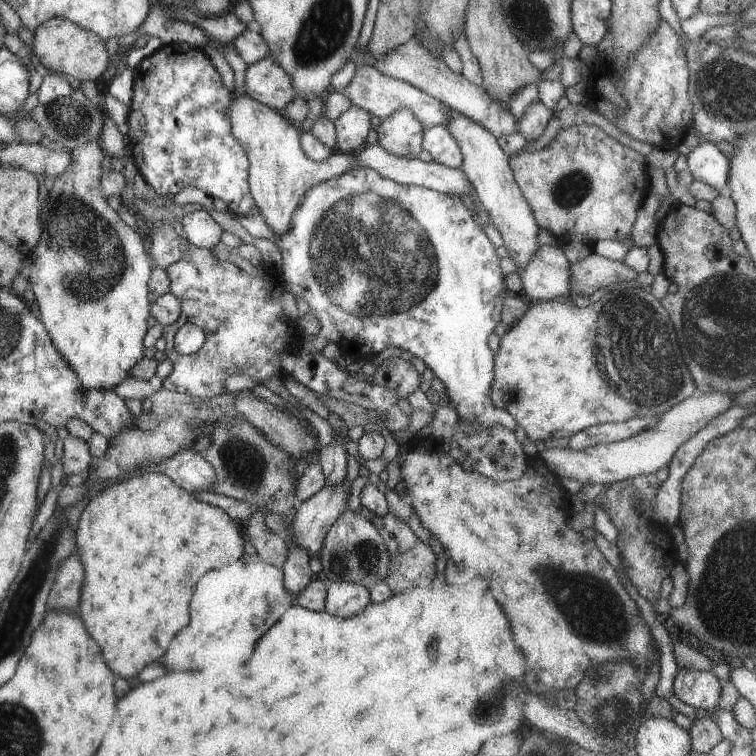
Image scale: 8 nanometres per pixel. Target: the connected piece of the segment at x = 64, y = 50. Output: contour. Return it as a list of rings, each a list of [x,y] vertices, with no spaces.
[[[51,18],[37,26],[33,34],[34,42],[31,44],[31,50],[37,57],[35,64],[42,63],[54,73],[74,76],[82,82],[97,81],[108,68],[111,57],[106,48],[106,41],[65,18]]]

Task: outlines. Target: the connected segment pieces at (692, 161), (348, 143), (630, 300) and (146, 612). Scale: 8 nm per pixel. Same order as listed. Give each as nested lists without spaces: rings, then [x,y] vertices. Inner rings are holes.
[[[712,141],[702,142],[687,155],[687,166],[696,181],[705,182],[722,194],[728,191],[730,159]]]
[[[356,105],[350,106],[333,123],[336,128],[336,151],[357,153],[367,145],[372,114]]]
[[[631,286],[610,291],[597,302],[591,302],[585,307],[580,307],[572,300],[567,300],[566,298],[538,301],[525,312],[520,320],[508,328],[499,342],[499,348],[496,352],[493,352],[493,355],[495,364],[494,382],[491,388],[493,404],[510,414],[518,423],[518,426],[525,430],[526,436],[528,436],[531,442],[546,442],[551,438],[570,438],[573,434],[592,425],[621,423],[635,416],[663,415],[675,404],[693,396],[693,392],[696,390],[696,384],[692,376],[690,376],[688,366],[686,366],[684,356],[682,356],[680,350],[677,331],[674,330],[674,323],[670,322],[670,316],[668,316],[666,309],[662,306],[661,301],[652,295],[652,293],[648,293],[641,288],[632,288]],[[604,344],[610,344],[614,348],[614,356],[600,356],[602,360],[598,360],[598,354],[600,354],[600,350],[602,350]]]
[[[142,473],[134,475],[132,478],[118,483],[116,486],[110,486],[106,488],[96,496],[92,498],[86,504],[86,507],[82,510],[80,519],[78,520],[78,528],[75,532],[76,548],[75,552],[82,558],[82,564],[84,566],[84,582],[82,583],[82,594],[80,597],[78,614],[88,630],[88,634],[98,642],[98,646],[102,648],[102,656],[106,658],[106,664],[112,668],[112,672],[120,678],[134,678],[144,666],[152,664],[154,658],[160,660],[162,654],[166,654],[174,634],[178,634],[178,630],[182,630],[182,626],[186,626],[186,622],[190,620],[190,598],[192,598],[192,592],[194,592],[194,586],[198,582],[198,578],[208,572],[208,570],[218,570],[223,566],[234,564],[239,558],[244,556],[244,544],[245,541],[240,536],[238,528],[234,523],[234,520],[226,514],[223,508],[215,507],[206,502],[198,500],[193,494],[190,494],[187,490],[180,488],[171,478],[168,478],[162,473]]]

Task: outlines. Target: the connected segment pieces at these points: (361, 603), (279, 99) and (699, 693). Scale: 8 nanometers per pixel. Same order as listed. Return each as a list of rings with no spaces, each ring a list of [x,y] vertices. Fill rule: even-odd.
[[[332,582],[327,590],[326,612],[340,618],[352,618],[371,604],[370,591],[354,582]]]
[[[271,56],[249,64],[244,76],[245,90],[250,98],[283,111],[297,96],[290,74]]]
[[[679,668],[674,679],[673,694],[684,704],[713,712],[719,706],[721,683],[712,671]]]

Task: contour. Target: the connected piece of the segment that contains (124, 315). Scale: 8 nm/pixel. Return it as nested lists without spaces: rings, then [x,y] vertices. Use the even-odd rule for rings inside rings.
[[[90,142],[90,146],[76,146],[72,149],[74,158],[72,164],[68,166],[68,170],[60,176],[56,176],[56,181],[48,196],[46,196],[45,202],[42,204],[45,212],[43,219],[43,231],[42,238],[38,241],[38,244],[33,248],[32,254],[28,257],[30,275],[29,282],[32,284],[32,292],[36,297],[38,304],[35,306],[35,310],[38,312],[39,319],[44,323],[46,330],[49,332],[54,346],[58,348],[58,352],[66,359],[66,362],[70,364],[71,369],[78,374],[80,382],[82,382],[82,389],[113,389],[118,386],[124,378],[130,375],[130,370],[137,362],[140,362],[144,357],[144,337],[146,336],[148,328],[148,318],[151,316],[151,304],[153,298],[151,297],[150,290],[148,288],[151,266],[150,257],[146,254],[146,248],[144,248],[144,239],[142,235],[134,231],[133,228],[126,225],[120,216],[112,207],[108,206],[106,198],[102,198],[100,194],[100,177],[103,174],[100,165],[103,160],[105,152],[100,146],[99,142]]]

